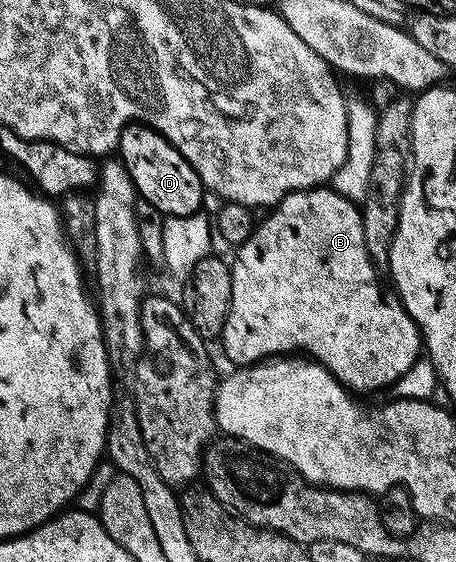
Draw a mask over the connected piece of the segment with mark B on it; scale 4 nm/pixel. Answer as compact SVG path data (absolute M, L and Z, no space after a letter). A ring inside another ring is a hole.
M314 188L311 190L296 190L291 192L286 198L278 202L276 206L272 207L268 211L269 214L265 219L258 221L254 225L251 236L247 236L247 240L241 246L236 247L235 254L237 254L237 259L232 259L231 265L233 268L233 283L231 284L231 308L227 312L227 324L223 328L221 337L219 339L220 345L225 345L225 354L230 358L234 363L234 367L240 368L243 366L252 366L262 360L272 359L274 356L289 356L294 352L300 352L302 355L308 356L312 361L317 362L321 366L325 366L339 379L342 386L350 392L358 392L357 390L381 390L384 388L392 387L392 384L395 380L399 380L399 376L403 376L403 372L407 372L407 368L411 368L411 364L415 364L417 358L422 357L423 354L423 339L421 337L421 330L415 324L415 320L410 316L409 313L405 310L405 305L401 302L401 299L397 297L396 293L392 289L385 290L385 286L381 283L381 278L379 275L378 267L373 265L371 256L367 252L367 244L363 240L363 220L361 219L361 212L358 206L358 203L347 200L343 196L339 196L339 192L332 188Z

